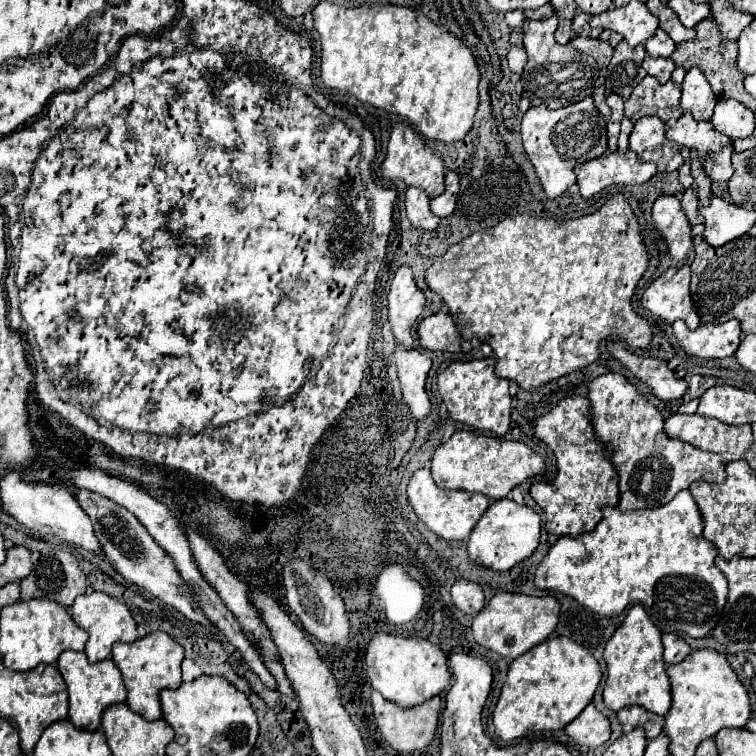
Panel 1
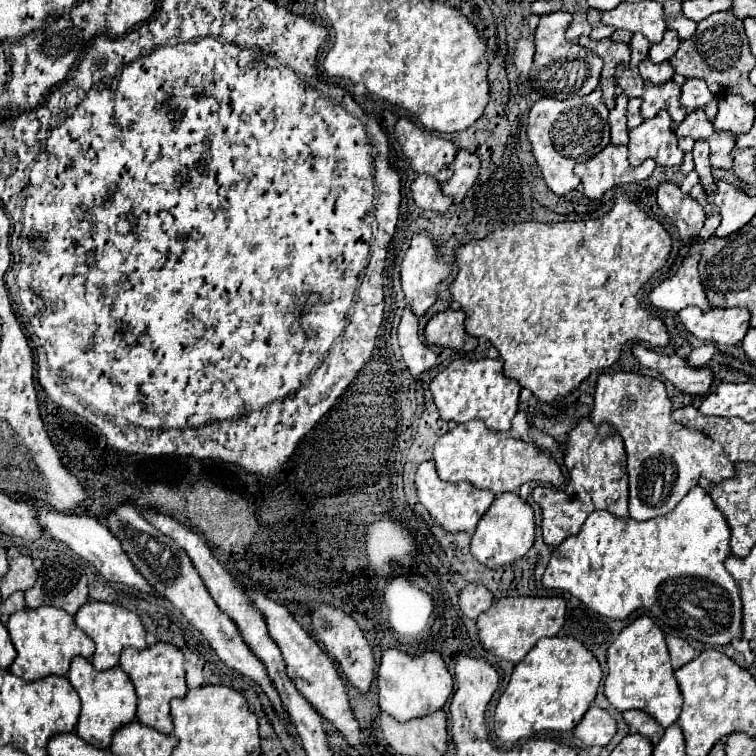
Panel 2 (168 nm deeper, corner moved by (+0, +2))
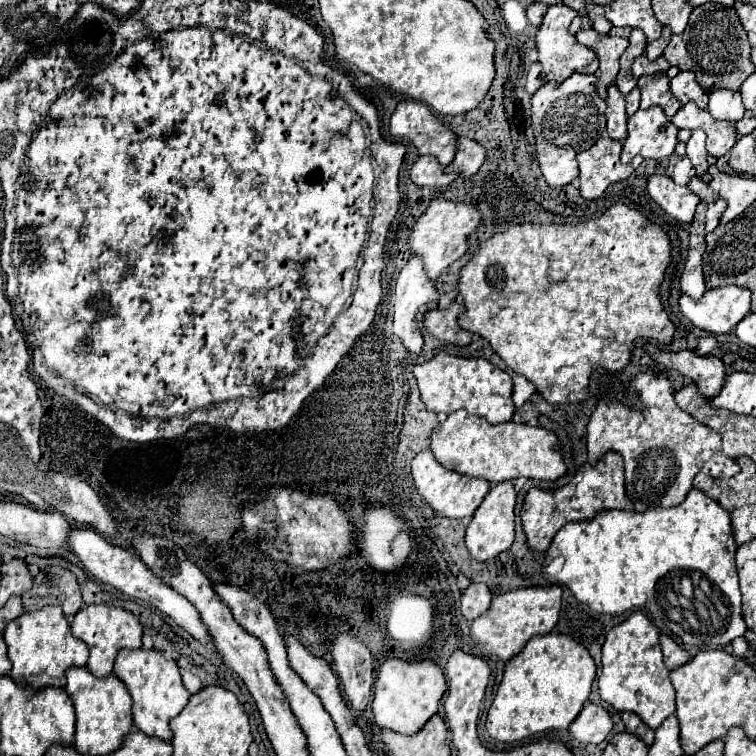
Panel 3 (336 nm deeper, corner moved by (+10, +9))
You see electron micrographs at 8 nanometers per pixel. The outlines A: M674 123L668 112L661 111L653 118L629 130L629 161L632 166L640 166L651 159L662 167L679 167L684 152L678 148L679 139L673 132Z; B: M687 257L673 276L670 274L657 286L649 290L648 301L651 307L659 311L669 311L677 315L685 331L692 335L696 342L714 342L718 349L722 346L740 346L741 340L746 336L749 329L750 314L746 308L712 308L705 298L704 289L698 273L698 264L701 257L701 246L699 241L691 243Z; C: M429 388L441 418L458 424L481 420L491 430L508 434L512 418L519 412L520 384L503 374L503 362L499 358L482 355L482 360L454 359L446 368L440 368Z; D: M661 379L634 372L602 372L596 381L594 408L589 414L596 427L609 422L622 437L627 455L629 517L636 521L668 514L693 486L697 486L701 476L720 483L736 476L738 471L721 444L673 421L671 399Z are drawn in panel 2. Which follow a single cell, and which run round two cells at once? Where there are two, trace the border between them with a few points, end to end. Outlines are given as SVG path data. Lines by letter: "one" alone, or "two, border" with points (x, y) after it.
A: one
B: two, border (711, 307), (703, 311), (695, 305), (688, 305), (675, 313)
C: one
D: one

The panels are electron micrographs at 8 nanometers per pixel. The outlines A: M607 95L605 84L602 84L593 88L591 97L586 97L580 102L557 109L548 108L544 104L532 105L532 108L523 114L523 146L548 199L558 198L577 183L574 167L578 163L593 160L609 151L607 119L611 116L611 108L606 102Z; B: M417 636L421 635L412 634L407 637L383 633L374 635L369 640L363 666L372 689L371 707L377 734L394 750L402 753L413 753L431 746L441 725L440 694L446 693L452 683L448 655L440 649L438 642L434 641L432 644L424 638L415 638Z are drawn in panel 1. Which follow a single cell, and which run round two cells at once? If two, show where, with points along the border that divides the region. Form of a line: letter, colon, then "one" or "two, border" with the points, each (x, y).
A: two, border (591, 96), (595, 106), (607, 118)
B: two, border (372, 690), (376, 690), (389, 701), (404, 708), (414, 707), (434, 696), (439, 697)

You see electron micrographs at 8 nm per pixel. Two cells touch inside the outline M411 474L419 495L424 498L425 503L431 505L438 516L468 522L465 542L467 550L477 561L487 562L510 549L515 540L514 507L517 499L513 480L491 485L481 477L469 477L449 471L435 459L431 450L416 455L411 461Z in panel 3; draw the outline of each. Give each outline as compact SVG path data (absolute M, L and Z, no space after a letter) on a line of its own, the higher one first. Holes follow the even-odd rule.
M431 450L422 451L416 455L416 458L411 461L411 474L419 495L424 498L425 503L431 505L438 516L464 522L471 520L492 486L481 477L469 477L469 475L449 471L435 459Z
M513 480L501 481L501 483L492 485L471 520L466 523L467 550L477 561L487 562L489 559L496 558L499 553L510 549L515 540L514 507L516 507L517 493L514 491L512 482Z

